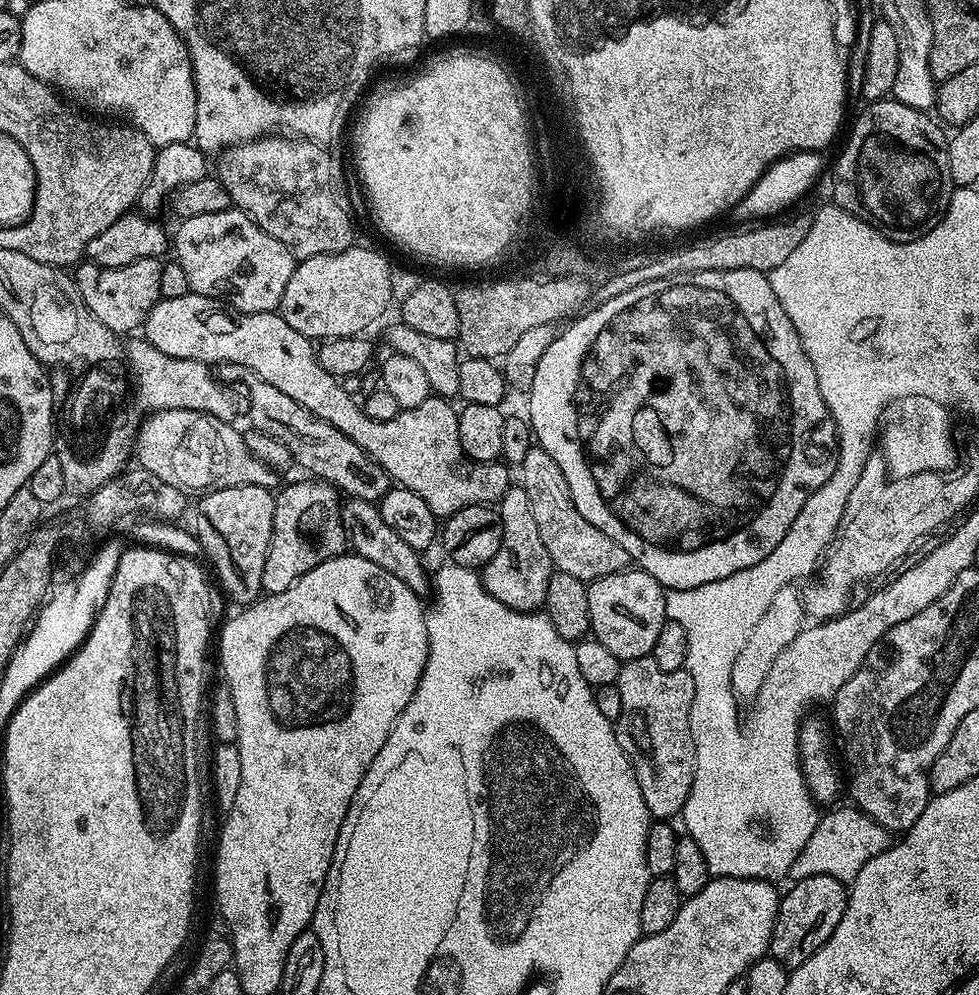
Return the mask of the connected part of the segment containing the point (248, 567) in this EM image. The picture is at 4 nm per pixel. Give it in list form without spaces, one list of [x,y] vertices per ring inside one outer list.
[[[247,484],[206,492],[199,500],[194,508],[194,535],[200,541],[203,555],[212,563],[225,594],[236,606],[256,603],[262,596],[262,570],[272,537],[275,495],[262,486]]]

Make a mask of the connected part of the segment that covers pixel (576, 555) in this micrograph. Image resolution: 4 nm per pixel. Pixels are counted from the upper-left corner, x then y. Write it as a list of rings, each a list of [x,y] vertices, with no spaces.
[[[532,446],[519,464],[518,472],[519,487],[524,488],[526,498],[530,498],[530,514],[534,514],[542,546],[546,546],[546,554],[550,554],[555,571],[591,582],[610,574],[618,574],[629,567],[626,550],[622,550],[622,546],[618,546],[614,538],[602,534],[598,526],[590,526],[590,522],[586,522],[586,518],[578,514],[578,506],[574,506],[570,486],[566,486],[566,474],[562,474],[558,462],[554,462],[554,458],[550,458],[544,448]]]

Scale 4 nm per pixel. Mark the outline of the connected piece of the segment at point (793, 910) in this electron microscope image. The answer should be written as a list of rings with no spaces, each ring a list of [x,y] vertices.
[[[826,874],[802,878],[791,886],[793,888],[780,897],[770,945],[771,959],[789,970],[802,966],[802,962],[806,962],[806,958],[814,955],[828,941],[830,934],[834,934],[834,926],[838,926],[842,914],[846,914],[849,893],[844,882]]]

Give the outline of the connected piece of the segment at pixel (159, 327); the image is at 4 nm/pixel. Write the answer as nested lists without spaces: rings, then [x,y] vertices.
[[[191,291],[182,298],[161,298],[150,310],[147,320],[142,325],[142,332],[155,348],[162,350],[162,354],[170,354],[174,358],[201,360],[209,366],[237,364],[252,371],[260,380],[270,382],[270,386],[278,386],[278,390],[282,390],[282,394],[289,398],[294,398],[298,406],[306,406],[306,410],[322,418],[322,422],[328,422],[330,426],[334,426],[334,430],[342,430],[342,434],[346,434],[350,442],[357,444],[370,459],[382,466],[389,481],[406,490],[414,490],[414,494],[418,494],[418,498],[422,498],[422,502],[430,506],[437,518],[452,516],[458,510],[466,510],[466,506],[499,505],[510,487],[507,472],[509,469],[503,463],[471,460],[462,450],[458,442],[458,412],[455,407],[452,409],[448,405],[451,403],[447,399],[433,394],[426,398],[426,402],[403,409],[394,418],[371,420],[364,413],[358,400],[355,400],[357,397],[349,394],[337,377],[322,370],[313,341],[298,334],[298,330],[294,330],[294,326],[290,326],[290,322],[286,322],[284,317],[276,312],[225,310],[221,301]]]

